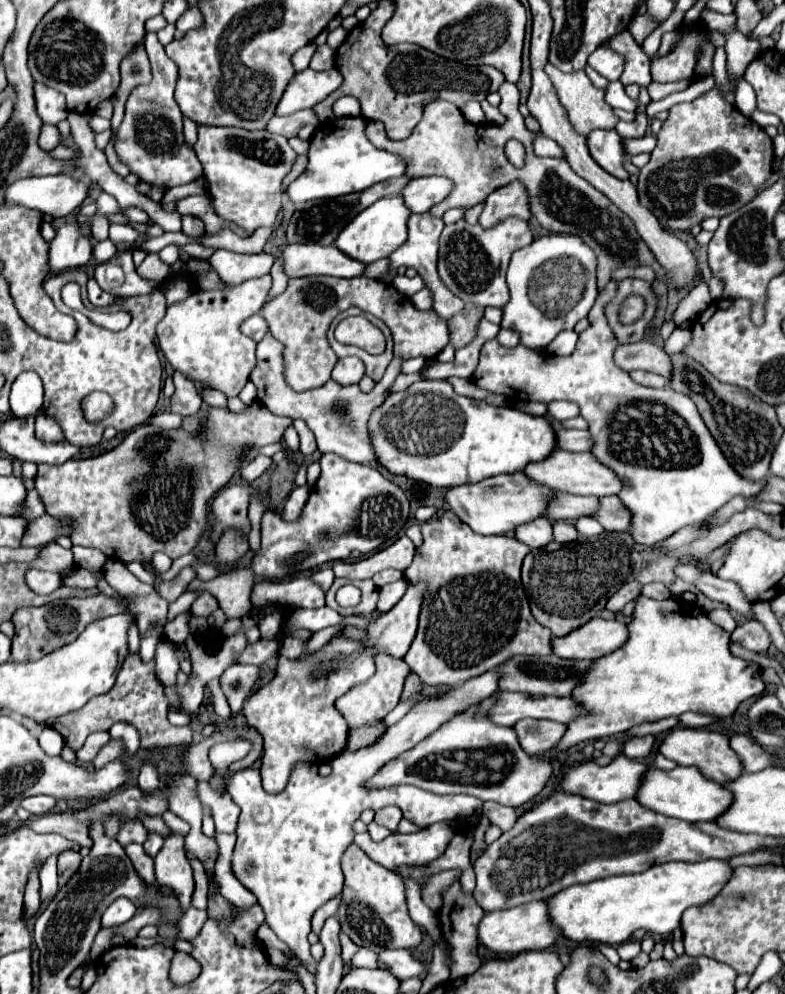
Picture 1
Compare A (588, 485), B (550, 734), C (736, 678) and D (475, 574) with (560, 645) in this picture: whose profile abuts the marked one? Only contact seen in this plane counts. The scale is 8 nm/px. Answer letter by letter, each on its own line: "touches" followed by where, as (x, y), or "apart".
A: apart
B: apart
C: touches (616, 648)
D: touches (550, 644)

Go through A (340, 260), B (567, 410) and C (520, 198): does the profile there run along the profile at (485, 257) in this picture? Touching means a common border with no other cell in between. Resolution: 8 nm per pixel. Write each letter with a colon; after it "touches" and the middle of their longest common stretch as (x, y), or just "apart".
A: apart
B: apart
C: touches (502, 220)

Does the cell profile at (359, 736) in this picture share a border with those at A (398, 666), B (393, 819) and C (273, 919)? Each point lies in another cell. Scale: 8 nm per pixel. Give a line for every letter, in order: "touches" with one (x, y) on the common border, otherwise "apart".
A: touches (366, 725)
B: apart
C: touches (368, 744)

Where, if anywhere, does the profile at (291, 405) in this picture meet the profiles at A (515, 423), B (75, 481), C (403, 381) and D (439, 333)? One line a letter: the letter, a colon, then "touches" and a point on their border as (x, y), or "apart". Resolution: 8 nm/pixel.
A: touches (367, 429)
B: touches (271, 410)
C: touches (393, 381)
D: touches (284, 369)

